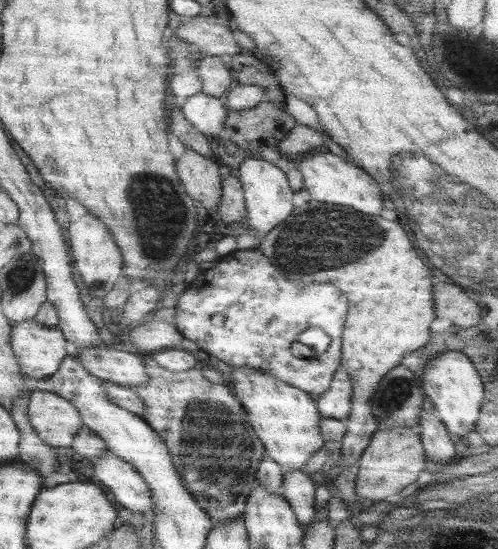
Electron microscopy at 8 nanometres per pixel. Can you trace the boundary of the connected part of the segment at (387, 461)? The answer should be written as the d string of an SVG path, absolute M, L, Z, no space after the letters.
M394 428L394 430L380 430L370 436L366 450L358 460L358 474L356 474L356 496L364 504L382 502L388 496L398 494L408 484L414 484L420 478L420 472L428 468L424 450L420 446L420 436L412 434L410 428Z

